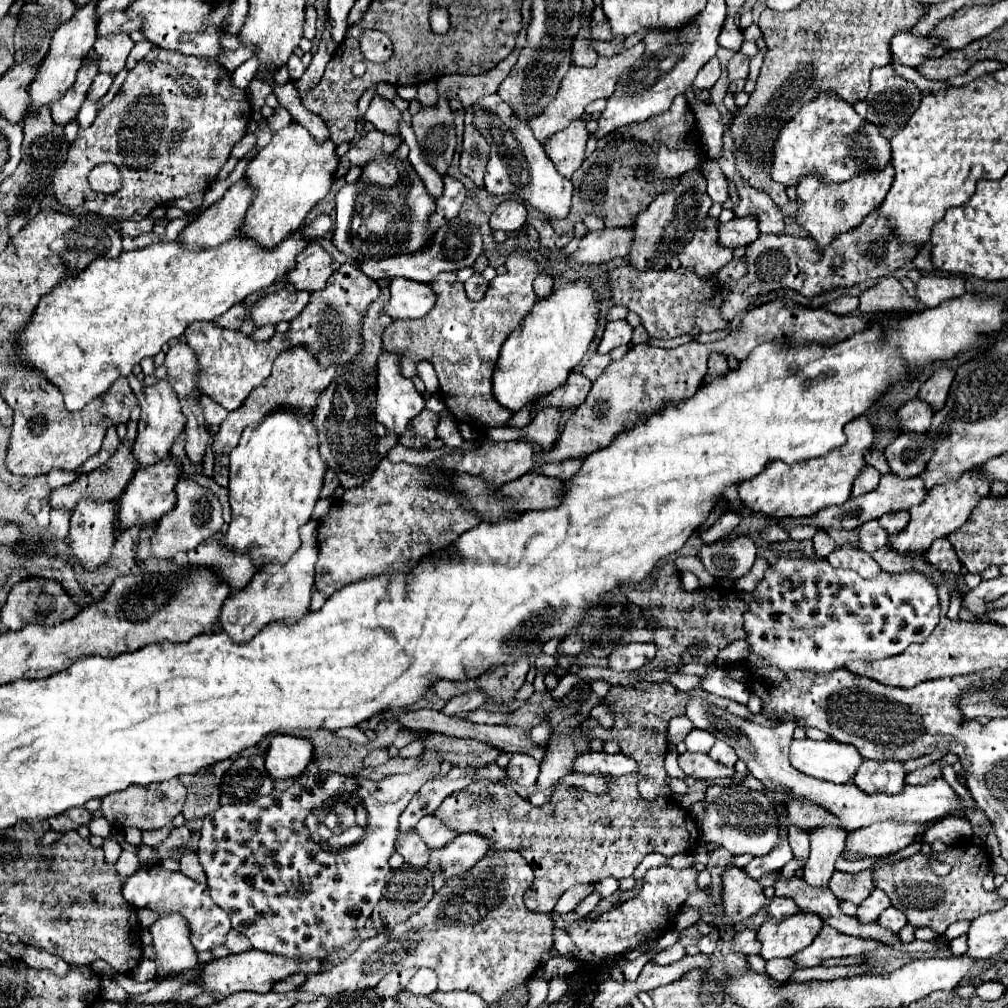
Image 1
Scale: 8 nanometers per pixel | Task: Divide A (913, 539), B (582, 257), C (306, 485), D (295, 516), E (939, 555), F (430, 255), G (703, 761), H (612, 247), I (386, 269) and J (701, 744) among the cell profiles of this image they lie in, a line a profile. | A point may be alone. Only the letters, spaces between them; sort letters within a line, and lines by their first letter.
A
B H
C D
E
F I
G
J

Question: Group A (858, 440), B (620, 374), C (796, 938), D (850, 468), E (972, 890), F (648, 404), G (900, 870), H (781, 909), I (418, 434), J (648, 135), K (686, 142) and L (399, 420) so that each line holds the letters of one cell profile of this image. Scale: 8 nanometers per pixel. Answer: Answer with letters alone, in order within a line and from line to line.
A D
B F
C
E G
H
I
J K
L

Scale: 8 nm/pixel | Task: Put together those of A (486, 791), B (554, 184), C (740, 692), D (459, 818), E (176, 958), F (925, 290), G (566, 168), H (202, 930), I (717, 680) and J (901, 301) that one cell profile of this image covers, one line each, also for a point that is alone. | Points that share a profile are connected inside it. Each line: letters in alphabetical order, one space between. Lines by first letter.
A D
B
C I
E
F
G
H
J

